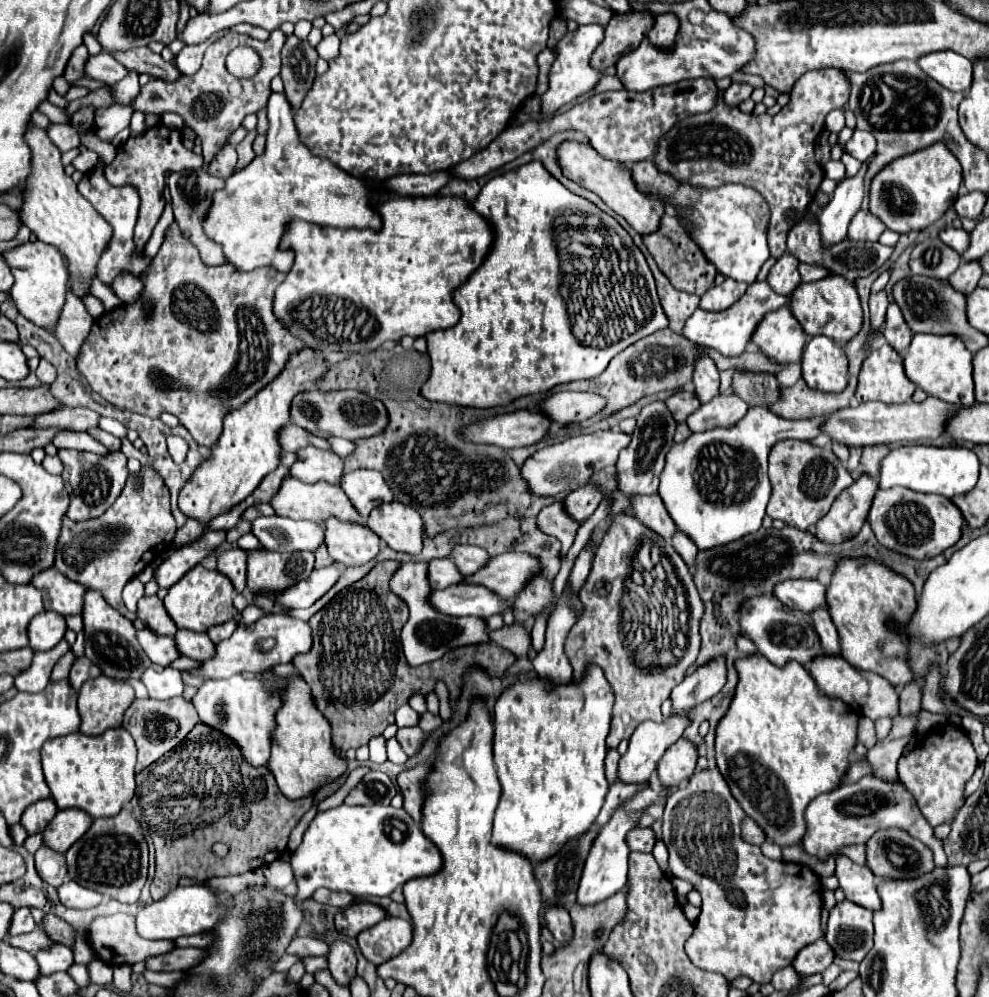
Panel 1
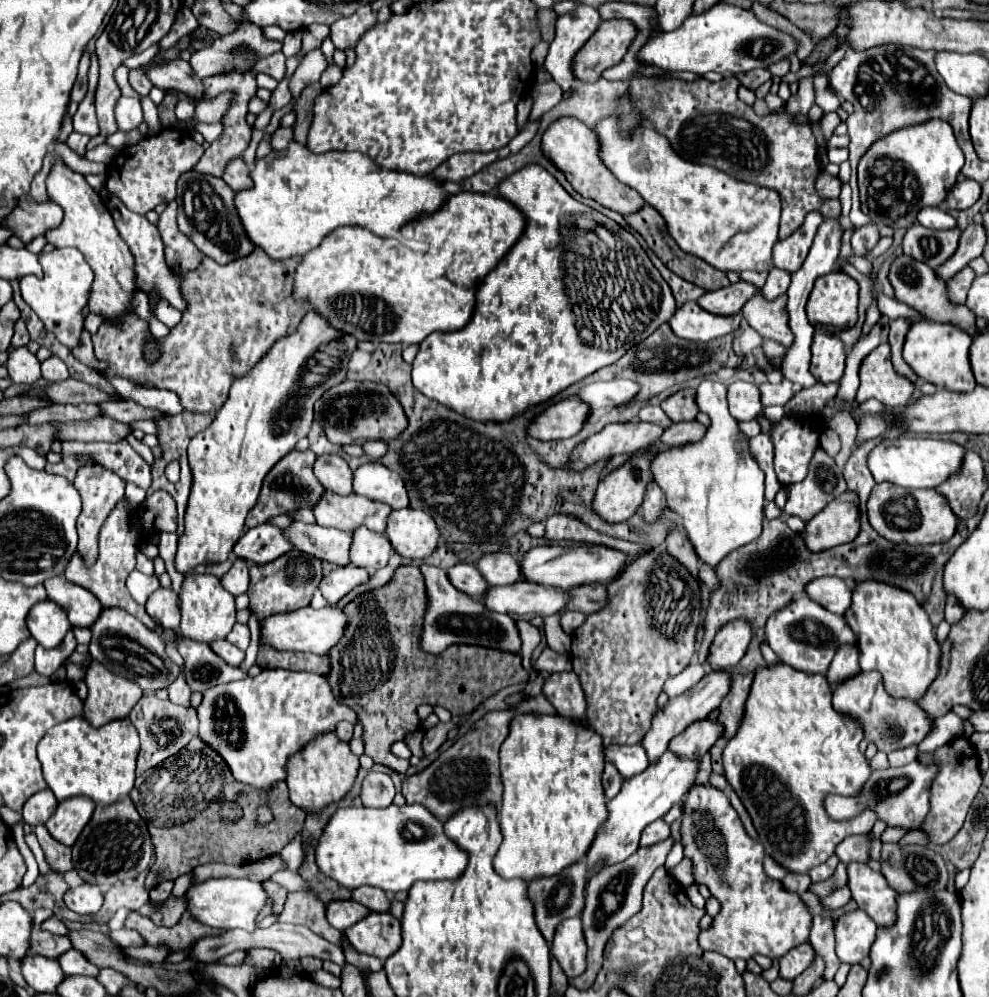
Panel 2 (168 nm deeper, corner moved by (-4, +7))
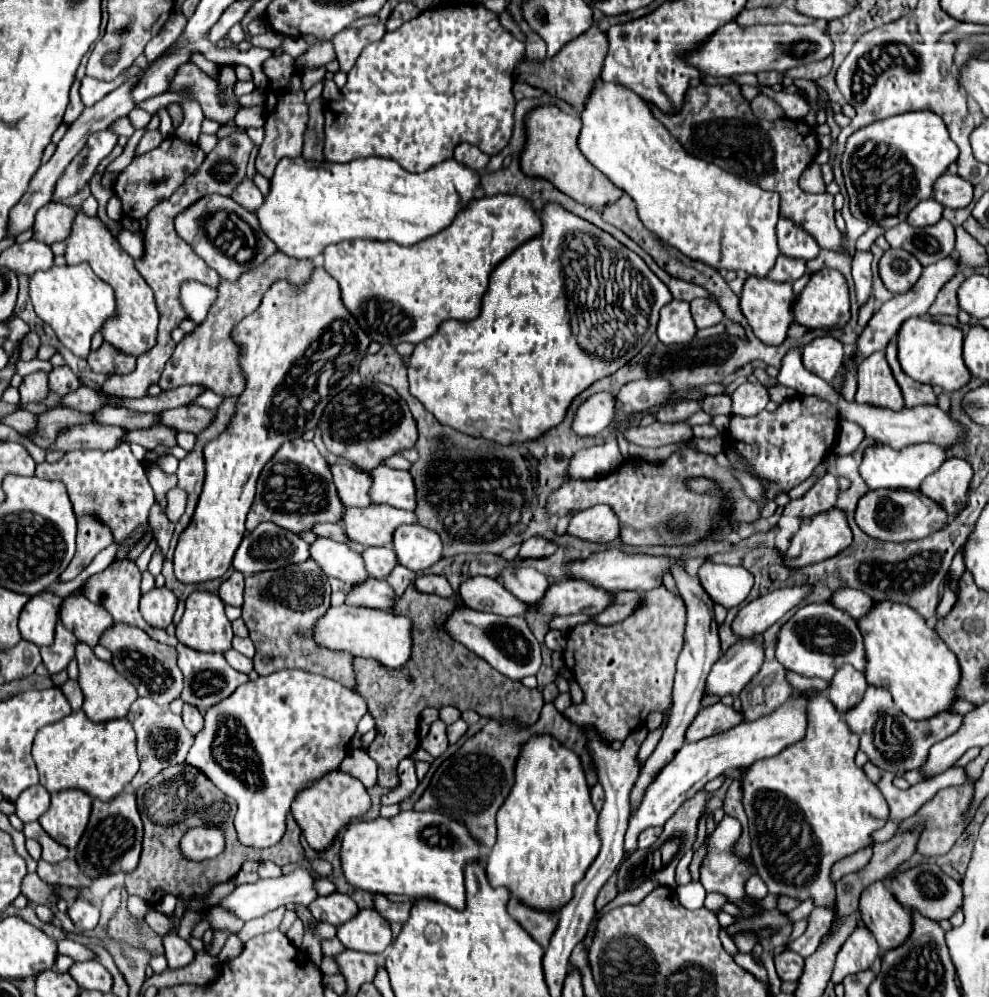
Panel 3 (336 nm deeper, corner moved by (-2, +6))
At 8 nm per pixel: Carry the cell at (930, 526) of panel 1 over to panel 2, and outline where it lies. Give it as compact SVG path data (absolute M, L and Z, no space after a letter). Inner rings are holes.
M879 483L873 487L867 501L867 515L871 527L891 543L945 543L957 527L957 517L943 495L939 495L937 491L911 491L893 483Z

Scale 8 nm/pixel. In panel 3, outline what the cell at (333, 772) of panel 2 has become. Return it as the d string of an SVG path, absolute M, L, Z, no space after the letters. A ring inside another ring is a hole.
M333 770L333 772L327 772L321 780L315 780L311 786L303 788L295 796L295 800L291 804L291 812L293 812L293 818L297 820L297 824L301 826L303 836L307 838L309 846L317 852L323 852L333 842L335 834L345 824L349 824L353 818L365 814L369 810L369 806L371 806L371 800L367 796L365 786L349 772Z

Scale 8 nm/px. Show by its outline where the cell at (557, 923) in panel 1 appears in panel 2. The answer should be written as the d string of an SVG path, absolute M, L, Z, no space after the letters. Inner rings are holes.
M579 917L565 919L559 925L551 947L551 955L559 961L567 979L575 979L583 975L583 969L587 969L587 961L585 961L587 945L585 945Z

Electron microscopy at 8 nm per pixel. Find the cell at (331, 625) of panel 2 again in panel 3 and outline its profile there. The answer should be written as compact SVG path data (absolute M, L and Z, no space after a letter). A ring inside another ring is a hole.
M337 606L329 608L313 626L313 640L317 646L351 652L353 656L377 658L389 668L403 666L411 656L411 620L405 616L395 616L383 610L355 608L355 606Z

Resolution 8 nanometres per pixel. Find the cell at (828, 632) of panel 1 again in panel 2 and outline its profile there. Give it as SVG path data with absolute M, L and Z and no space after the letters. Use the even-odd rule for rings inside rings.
M839 647L831 667L829 667L829 673L827 673L827 679L831 685L851 677L851 675L859 675L861 667L859 667L859 659L857 659L857 649L855 647Z

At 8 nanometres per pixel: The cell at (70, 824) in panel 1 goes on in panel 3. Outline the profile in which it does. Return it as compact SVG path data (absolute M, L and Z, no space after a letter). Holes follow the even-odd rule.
M65 790L51 796L51 808L39 818L43 830L59 844L75 850L91 814L91 796L81 790Z

